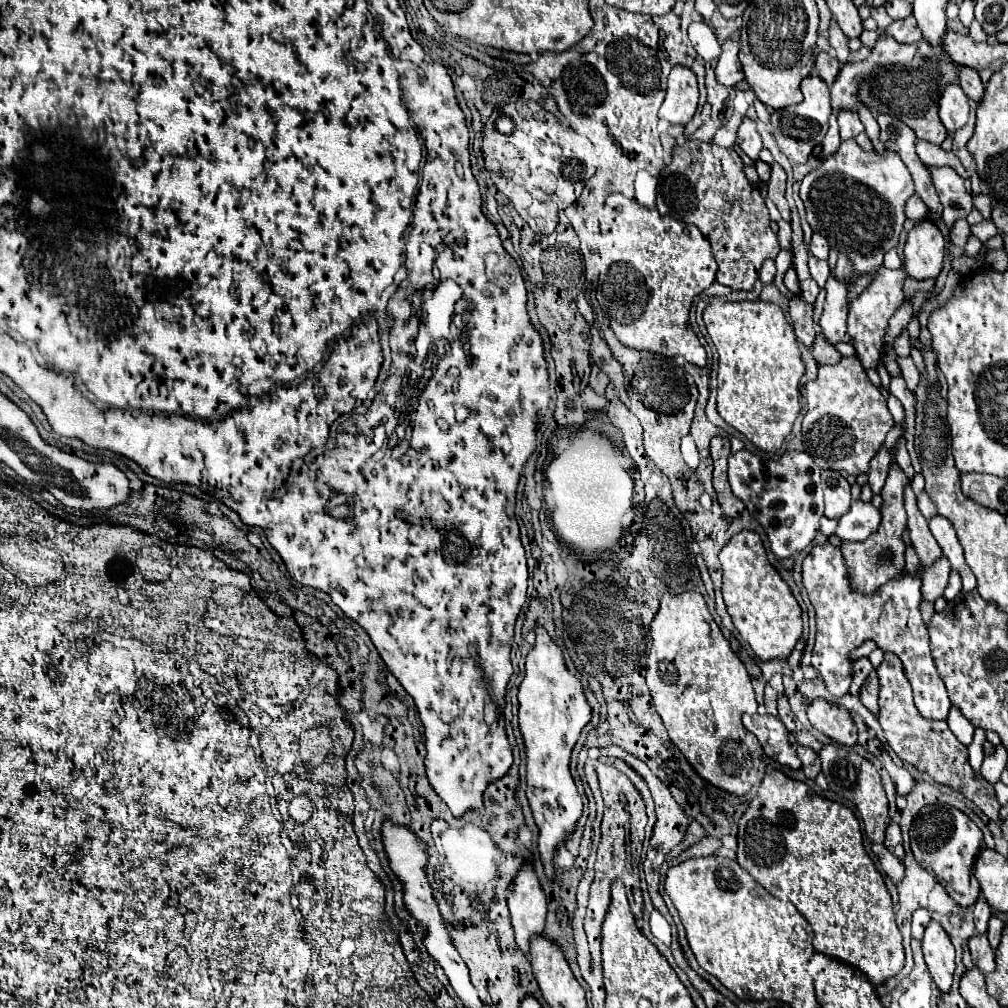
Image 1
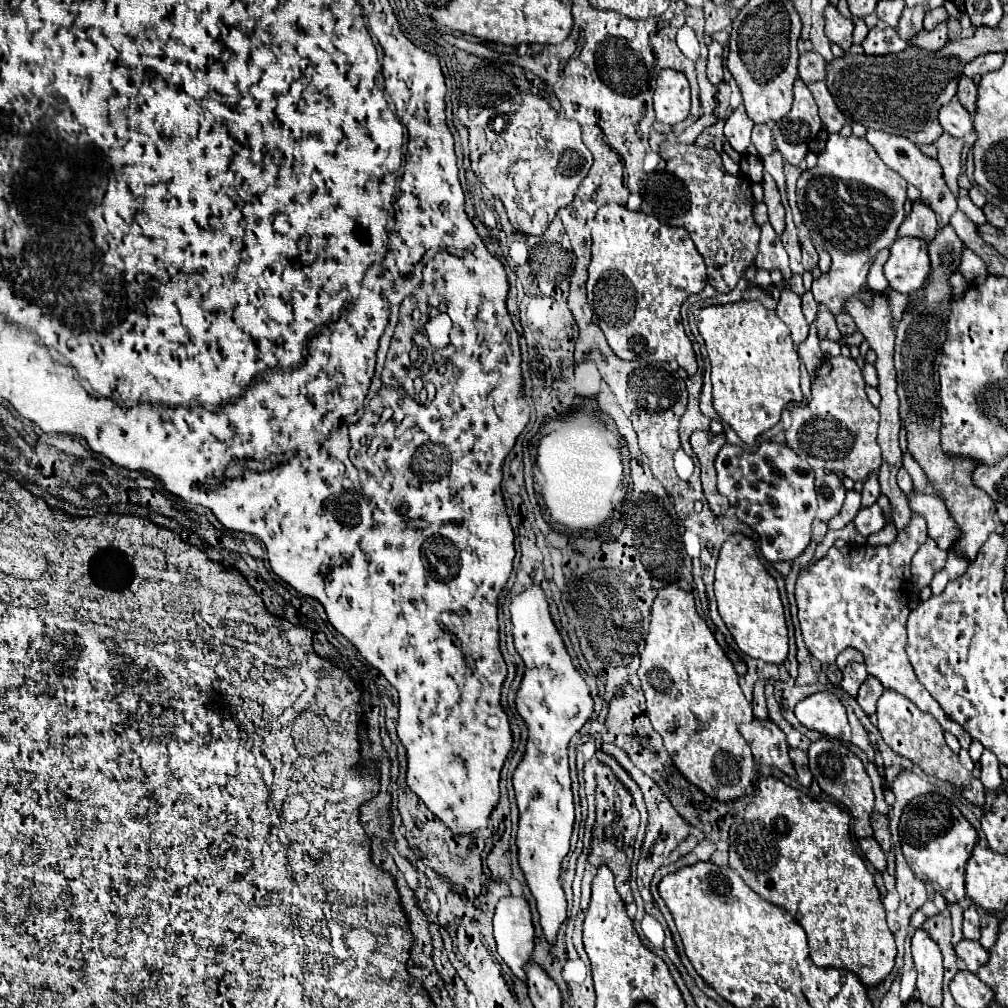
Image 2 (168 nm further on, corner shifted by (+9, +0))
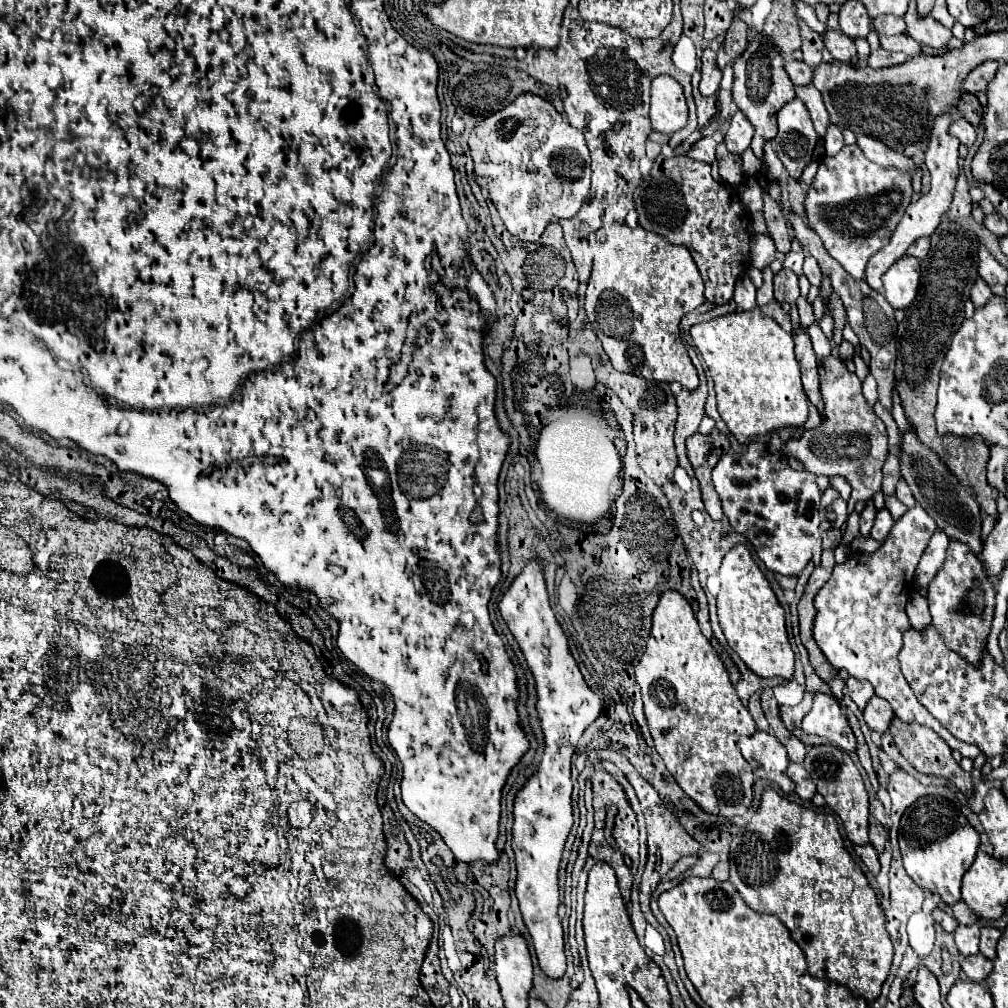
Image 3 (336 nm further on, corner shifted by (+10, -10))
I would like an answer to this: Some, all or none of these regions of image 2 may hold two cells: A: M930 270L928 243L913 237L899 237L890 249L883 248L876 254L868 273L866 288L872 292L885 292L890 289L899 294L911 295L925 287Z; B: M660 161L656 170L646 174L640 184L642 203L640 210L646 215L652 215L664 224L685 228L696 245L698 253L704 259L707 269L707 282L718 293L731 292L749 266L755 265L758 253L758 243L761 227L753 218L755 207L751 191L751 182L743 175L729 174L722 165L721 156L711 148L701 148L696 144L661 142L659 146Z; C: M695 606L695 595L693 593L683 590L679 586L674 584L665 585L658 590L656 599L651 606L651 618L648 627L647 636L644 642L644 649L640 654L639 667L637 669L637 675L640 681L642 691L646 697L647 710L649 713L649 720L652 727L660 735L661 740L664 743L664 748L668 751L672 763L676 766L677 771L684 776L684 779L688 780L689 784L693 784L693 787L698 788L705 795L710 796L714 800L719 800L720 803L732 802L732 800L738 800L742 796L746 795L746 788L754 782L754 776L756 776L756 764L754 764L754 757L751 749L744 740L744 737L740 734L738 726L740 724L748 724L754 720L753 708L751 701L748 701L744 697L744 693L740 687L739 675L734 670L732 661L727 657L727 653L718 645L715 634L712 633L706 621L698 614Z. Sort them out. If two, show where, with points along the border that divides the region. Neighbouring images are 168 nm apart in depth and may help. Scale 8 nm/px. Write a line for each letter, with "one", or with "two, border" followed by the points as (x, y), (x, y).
A: two, border (889, 249), (889, 255), (882, 267), (889, 288)
B: one
C: one

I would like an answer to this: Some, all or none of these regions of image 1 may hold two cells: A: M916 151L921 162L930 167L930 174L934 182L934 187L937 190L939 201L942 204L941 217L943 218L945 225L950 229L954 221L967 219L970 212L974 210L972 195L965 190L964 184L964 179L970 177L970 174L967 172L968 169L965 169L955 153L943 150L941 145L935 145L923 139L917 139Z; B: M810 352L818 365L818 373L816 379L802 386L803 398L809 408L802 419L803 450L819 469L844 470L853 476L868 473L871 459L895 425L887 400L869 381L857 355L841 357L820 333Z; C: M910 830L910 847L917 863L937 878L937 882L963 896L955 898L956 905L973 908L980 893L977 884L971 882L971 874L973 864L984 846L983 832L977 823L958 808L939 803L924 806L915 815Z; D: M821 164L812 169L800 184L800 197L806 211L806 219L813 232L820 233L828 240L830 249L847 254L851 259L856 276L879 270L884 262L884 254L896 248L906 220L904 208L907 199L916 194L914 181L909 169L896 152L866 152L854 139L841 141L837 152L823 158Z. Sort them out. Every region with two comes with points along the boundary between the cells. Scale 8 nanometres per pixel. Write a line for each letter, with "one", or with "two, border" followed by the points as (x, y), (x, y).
A: two, border (930, 167), (948, 165), (963, 179)
B: two, border (842, 357), (837, 363), (818, 366)
C: one
D: one

